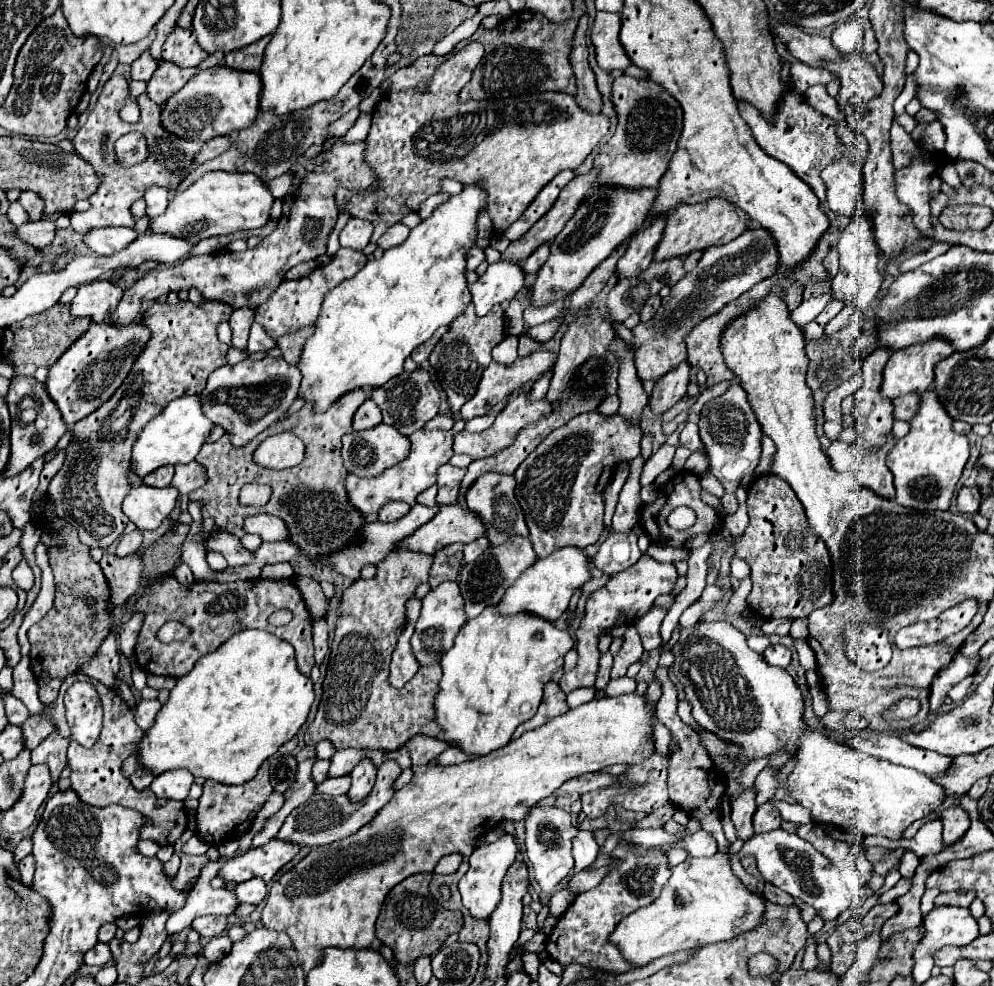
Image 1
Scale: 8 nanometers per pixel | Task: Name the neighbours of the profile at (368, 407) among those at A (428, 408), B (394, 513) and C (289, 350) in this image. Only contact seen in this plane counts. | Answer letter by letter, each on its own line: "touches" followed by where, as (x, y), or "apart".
A: touches (377, 405)
B: apart
C: apart

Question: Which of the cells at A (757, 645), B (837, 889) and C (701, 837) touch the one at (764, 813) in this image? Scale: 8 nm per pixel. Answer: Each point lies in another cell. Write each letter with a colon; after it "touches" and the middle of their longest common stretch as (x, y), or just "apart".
A: apart
B: touches (767, 831)
C: apart

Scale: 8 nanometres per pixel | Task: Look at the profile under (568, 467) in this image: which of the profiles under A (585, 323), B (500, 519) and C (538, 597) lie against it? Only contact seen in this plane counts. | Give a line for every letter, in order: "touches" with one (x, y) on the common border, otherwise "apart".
A: touches (550, 433)
B: touches (520, 505)
C: touches (562, 547)

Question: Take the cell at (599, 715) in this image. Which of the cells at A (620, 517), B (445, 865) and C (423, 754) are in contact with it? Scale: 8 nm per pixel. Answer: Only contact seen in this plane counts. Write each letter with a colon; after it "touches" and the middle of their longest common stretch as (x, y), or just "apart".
A: apart
B: touches (446, 855)
C: touches (419, 765)

